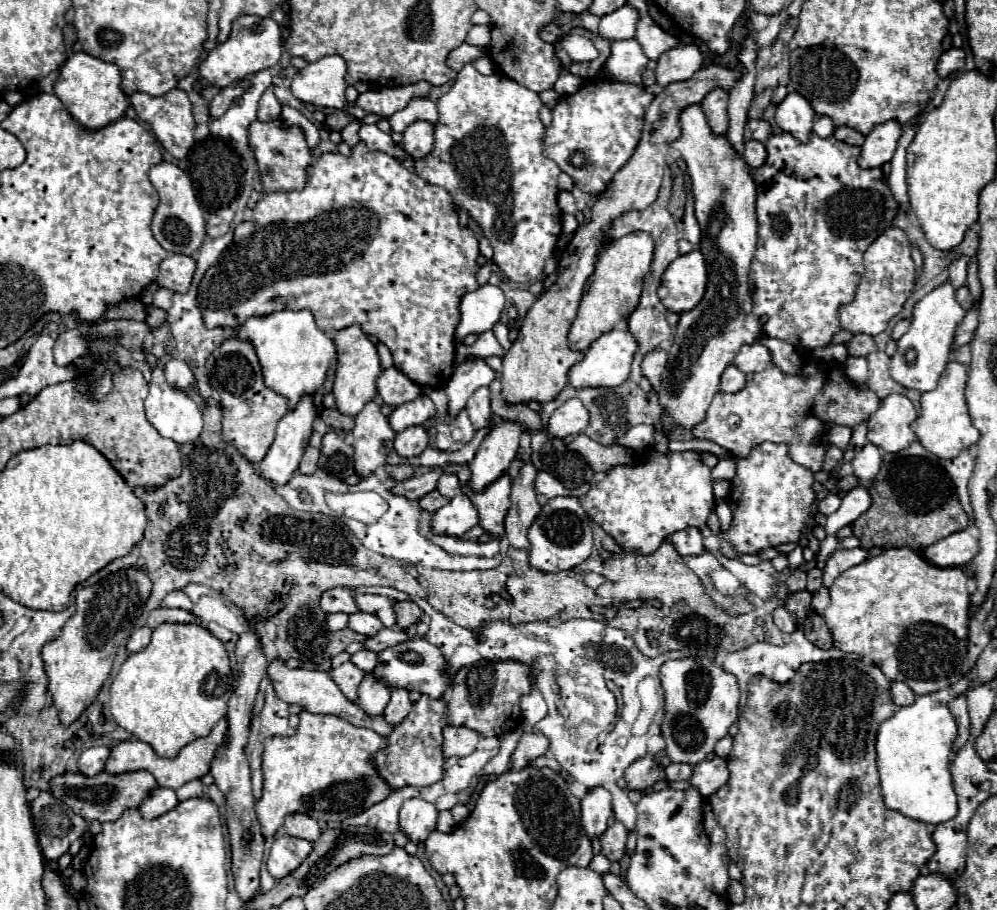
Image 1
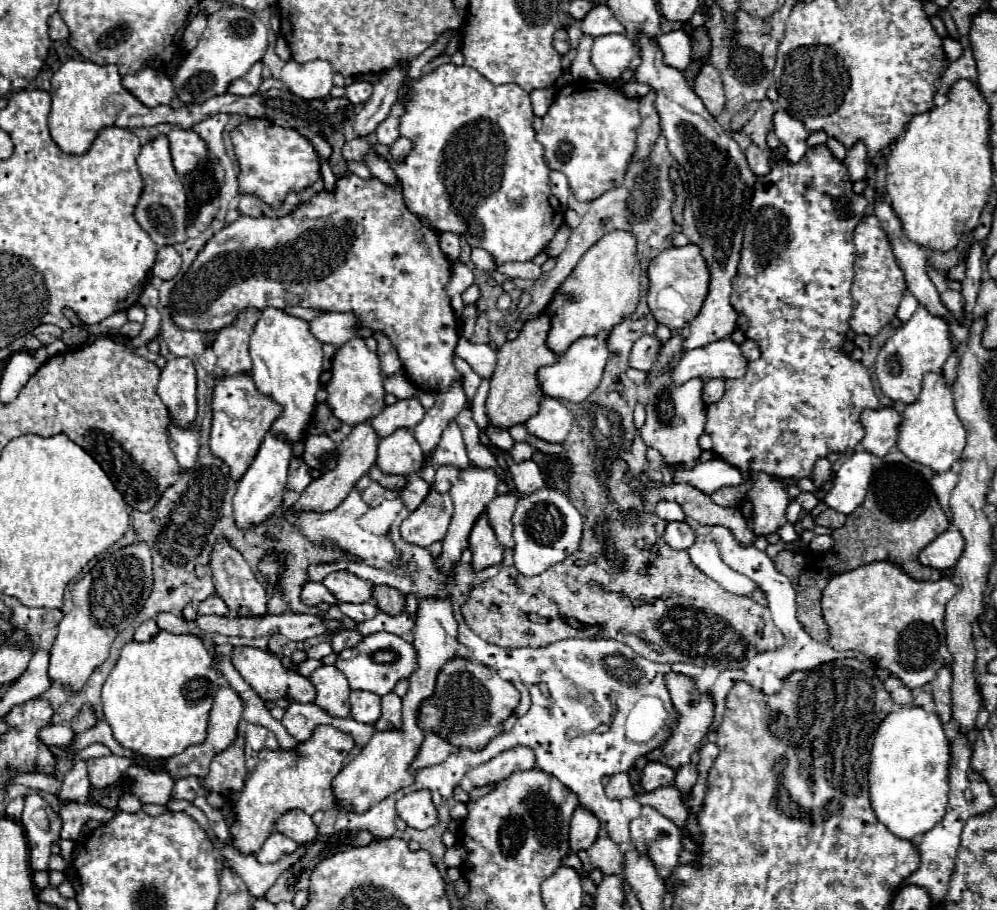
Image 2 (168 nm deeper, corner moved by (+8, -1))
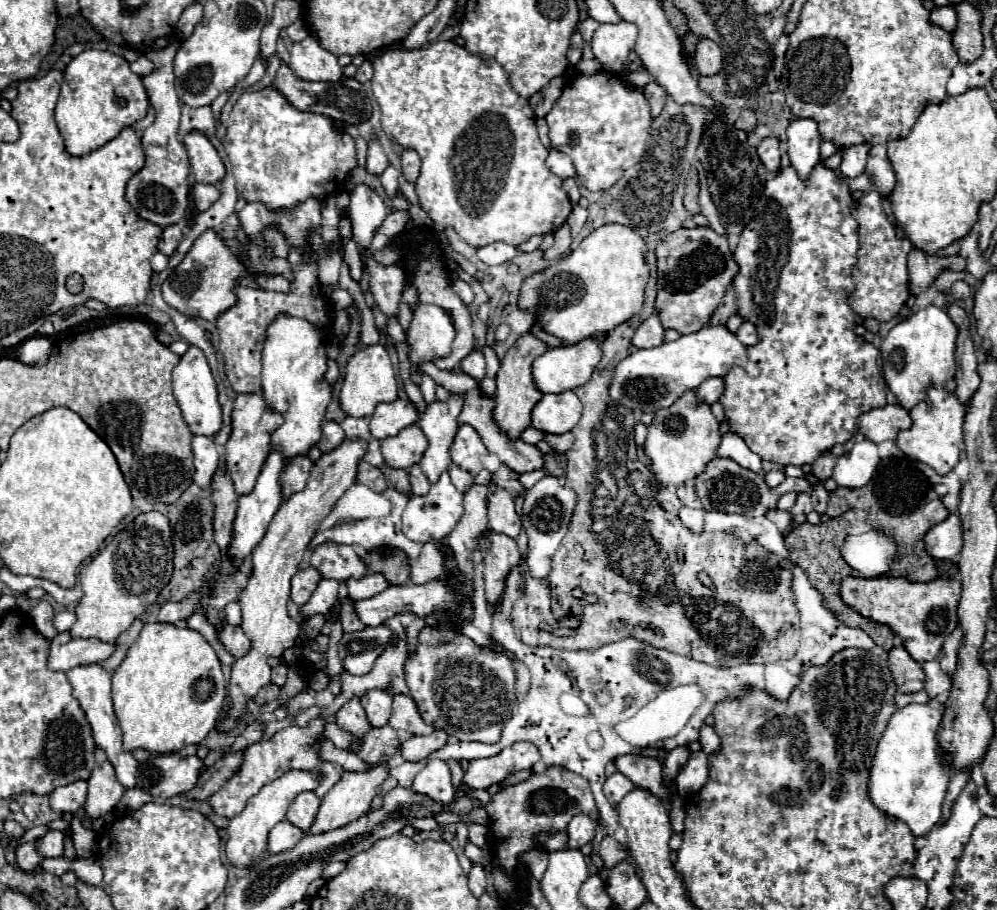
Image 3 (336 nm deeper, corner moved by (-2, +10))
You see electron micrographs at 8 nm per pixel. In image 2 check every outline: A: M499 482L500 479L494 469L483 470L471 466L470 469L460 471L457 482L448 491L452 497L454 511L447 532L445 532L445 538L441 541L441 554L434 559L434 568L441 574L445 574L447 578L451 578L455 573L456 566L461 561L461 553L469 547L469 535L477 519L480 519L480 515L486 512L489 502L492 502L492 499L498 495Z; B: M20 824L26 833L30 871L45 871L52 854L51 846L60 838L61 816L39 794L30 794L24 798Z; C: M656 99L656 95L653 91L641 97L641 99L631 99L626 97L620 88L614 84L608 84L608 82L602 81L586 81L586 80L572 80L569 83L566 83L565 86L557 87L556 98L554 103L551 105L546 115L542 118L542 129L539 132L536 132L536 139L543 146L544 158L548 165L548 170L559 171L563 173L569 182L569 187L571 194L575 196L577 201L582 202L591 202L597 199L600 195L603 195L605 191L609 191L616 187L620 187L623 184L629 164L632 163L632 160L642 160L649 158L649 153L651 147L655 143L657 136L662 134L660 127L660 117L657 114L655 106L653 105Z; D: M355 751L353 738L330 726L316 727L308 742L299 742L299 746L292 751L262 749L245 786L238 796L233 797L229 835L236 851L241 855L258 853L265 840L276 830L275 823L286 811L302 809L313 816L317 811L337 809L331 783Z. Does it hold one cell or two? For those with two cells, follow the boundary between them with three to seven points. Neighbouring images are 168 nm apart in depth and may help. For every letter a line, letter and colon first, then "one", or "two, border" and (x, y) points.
A: one
B: one
C: two, border (639, 100), (641, 120), (636, 129), (635, 149), (631, 157), (632, 159)
D: one

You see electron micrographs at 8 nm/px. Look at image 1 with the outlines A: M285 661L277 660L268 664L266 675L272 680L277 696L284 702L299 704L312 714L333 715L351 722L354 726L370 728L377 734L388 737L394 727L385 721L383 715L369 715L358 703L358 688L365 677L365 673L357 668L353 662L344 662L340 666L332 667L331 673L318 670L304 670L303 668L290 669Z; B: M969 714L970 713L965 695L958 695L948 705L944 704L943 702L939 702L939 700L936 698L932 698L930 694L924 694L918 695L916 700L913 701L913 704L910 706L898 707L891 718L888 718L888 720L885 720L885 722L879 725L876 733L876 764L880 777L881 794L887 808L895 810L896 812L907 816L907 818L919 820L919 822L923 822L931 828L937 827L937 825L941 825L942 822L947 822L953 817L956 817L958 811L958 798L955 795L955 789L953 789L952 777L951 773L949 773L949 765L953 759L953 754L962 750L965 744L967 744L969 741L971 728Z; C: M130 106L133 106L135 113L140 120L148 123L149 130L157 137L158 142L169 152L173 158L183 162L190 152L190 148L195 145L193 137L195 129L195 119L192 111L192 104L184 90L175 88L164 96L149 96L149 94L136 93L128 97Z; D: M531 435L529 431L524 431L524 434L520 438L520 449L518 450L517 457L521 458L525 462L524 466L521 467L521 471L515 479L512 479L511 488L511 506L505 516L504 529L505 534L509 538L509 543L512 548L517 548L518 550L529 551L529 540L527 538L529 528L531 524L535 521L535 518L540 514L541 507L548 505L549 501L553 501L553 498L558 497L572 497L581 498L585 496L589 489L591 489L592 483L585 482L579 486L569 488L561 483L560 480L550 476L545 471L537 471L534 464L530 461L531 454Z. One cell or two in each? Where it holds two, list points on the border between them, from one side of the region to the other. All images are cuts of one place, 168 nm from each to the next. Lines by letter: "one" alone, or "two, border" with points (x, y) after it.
A: two, border (330, 673), (330, 678), (340, 690), (351, 700), (357, 701)
B: two, border (949, 705), (948, 707), (955, 718), (957, 727), (957, 732), (951, 745), (953, 753)
C: one
D: two, border (538, 472), (534, 479), (534, 492), (541, 506)

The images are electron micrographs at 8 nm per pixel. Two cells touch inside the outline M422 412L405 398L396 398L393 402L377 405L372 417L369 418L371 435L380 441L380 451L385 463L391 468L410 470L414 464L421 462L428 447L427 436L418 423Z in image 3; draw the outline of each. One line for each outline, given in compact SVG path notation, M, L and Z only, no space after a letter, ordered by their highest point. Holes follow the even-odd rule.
M396 398L393 402L377 405L372 417L369 418L369 429L371 435L376 439L384 440L411 424L419 423L422 412L405 398Z
M418 423L402 428L397 436L380 440L380 451L391 468L410 470L421 462L427 450L427 436Z

